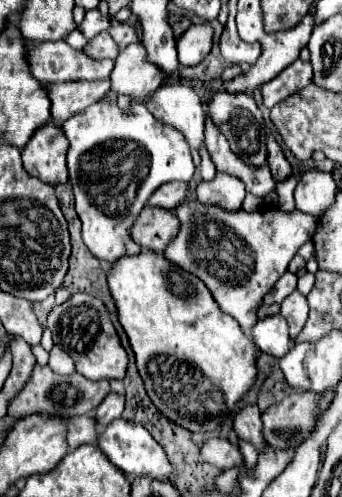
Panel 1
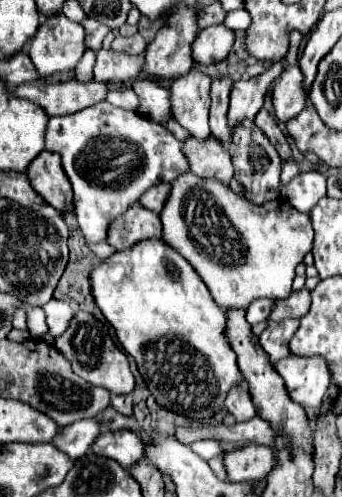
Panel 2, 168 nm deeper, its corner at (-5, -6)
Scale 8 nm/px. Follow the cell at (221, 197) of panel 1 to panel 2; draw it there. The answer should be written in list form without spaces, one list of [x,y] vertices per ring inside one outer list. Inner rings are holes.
[[[213,136],[209,142],[197,142],[195,138],[187,138],[183,142],[185,158],[189,158],[189,168],[197,176],[215,176],[225,184],[233,178],[233,164],[229,150],[221,146]]]

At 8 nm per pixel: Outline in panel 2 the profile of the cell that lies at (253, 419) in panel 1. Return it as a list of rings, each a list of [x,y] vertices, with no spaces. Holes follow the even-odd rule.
[[[241,382],[241,386],[233,386],[233,390],[227,394],[225,398],[225,406],[227,410],[235,416],[237,422],[245,422],[245,420],[251,420],[257,412],[255,412],[255,406],[251,402],[251,394],[249,394],[249,388],[245,386],[245,382]]]

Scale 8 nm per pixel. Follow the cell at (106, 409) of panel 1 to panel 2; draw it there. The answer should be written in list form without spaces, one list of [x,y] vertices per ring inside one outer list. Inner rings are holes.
[[[95,418],[77,420],[61,428],[61,434],[57,434],[57,438],[53,438],[51,444],[57,446],[57,450],[61,450],[63,454],[69,454],[69,458],[77,460],[91,448],[99,432],[101,432],[101,426]]]

